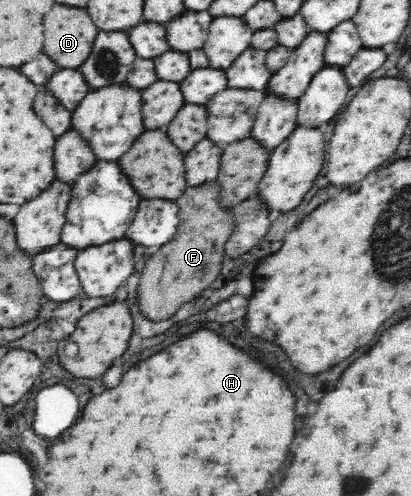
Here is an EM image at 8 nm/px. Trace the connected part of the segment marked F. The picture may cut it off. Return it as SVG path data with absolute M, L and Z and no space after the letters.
M208 182L204 186L187 187L176 199L180 207L181 223L176 236L154 249L154 253L144 262L144 268L140 276L140 284L137 287L138 306L140 314L150 322L162 322L172 318L184 304L195 301L200 292L204 292L223 270L225 258L225 242L234 228L232 216L218 204L218 192L220 185L217 182Z

